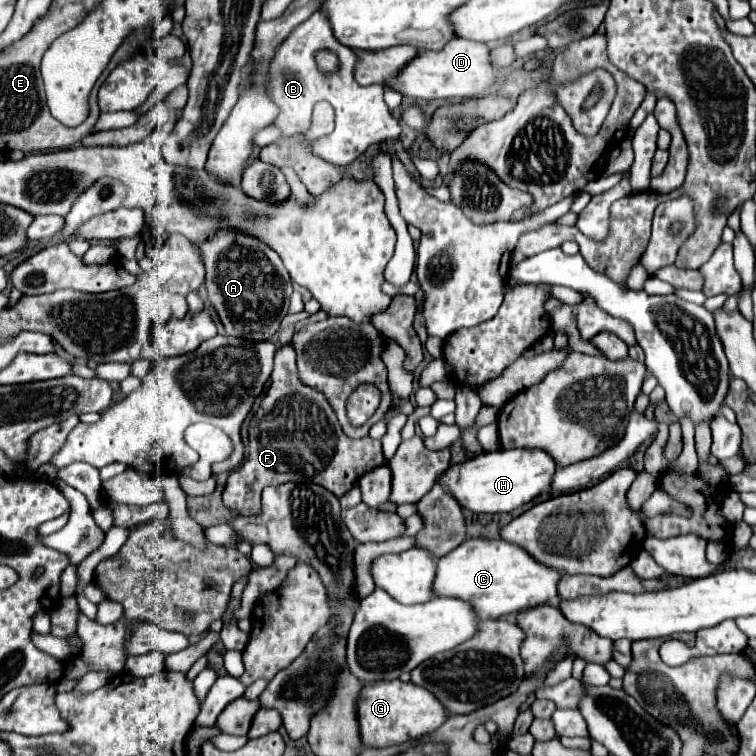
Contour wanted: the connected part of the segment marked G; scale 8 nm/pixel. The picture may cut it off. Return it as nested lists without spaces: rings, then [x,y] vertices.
[[[389,680],[389,682],[369,682],[361,688],[357,696],[357,722],[363,746],[387,748],[397,746],[407,740],[417,740],[427,732],[433,732],[447,718],[447,710],[435,702],[435,696],[413,682]]]

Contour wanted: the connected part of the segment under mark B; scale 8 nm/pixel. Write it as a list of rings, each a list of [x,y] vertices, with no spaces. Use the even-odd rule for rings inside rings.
[[[315,12],[309,20],[297,26],[289,38],[275,50],[275,56],[267,68],[267,92],[271,102],[279,106],[279,116],[275,118],[273,126],[281,130],[283,138],[291,138],[297,134],[305,134],[311,124],[313,106],[319,100],[327,100],[335,110],[335,130],[331,138],[319,138],[311,144],[311,152],[335,166],[347,166],[357,156],[361,156],[367,146],[383,142],[383,140],[397,140],[401,134],[399,120],[393,120],[387,104],[383,102],[384,86],[372,84],[361,86],[353,78],[355,68],[355,54],[347,50],[343,44],[335,42],[331,34],[331,26],[321,12]],[[319,50],[329,50],[339,58],[339,70],[323,76],[317,68],[315,54]]]

